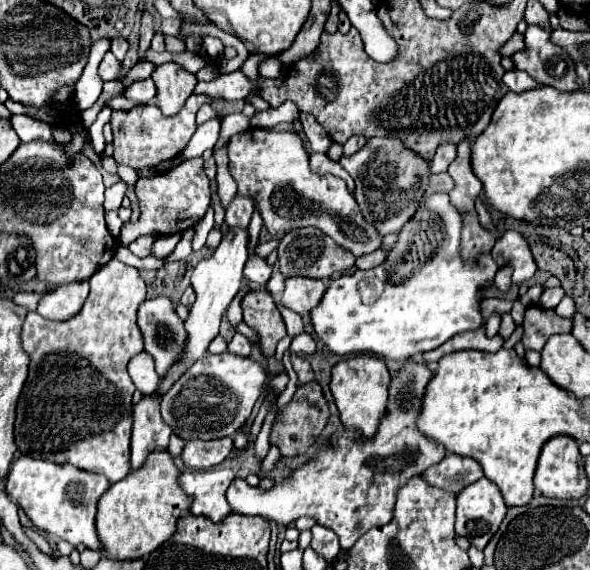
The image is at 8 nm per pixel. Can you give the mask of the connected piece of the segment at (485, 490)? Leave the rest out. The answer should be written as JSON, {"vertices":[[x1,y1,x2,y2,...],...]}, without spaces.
{"vertices":[[479,478,477,482,469,484,457,494,457,518,455,518,455,532,457,536,467,538,475,548,483,550,491,536,497,532,501,520,505,518,507,506,503,502,503,496,499,488,489,478]]}

